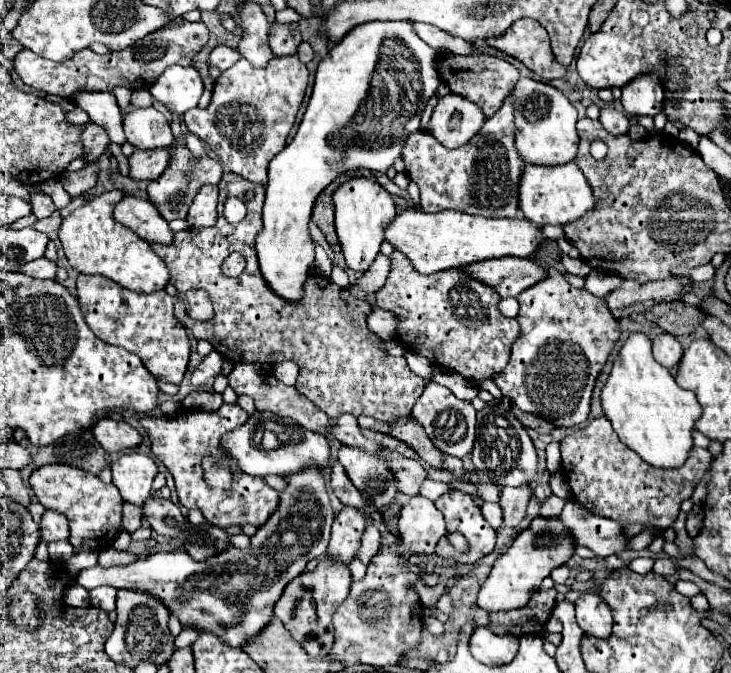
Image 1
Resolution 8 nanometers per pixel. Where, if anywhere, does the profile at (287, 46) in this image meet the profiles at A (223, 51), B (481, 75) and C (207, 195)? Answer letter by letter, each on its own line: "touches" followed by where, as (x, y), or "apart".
A: apart
B: apart
C: apart

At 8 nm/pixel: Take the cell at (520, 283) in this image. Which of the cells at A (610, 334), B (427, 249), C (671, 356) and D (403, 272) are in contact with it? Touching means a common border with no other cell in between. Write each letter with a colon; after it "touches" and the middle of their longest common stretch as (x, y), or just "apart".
A: touches (533, 284)
B: touches (495, 258)
C: apart
D: touches (481, 282)

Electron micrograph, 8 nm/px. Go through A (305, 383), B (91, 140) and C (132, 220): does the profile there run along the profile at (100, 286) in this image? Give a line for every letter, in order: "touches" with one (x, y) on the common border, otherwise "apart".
A: touches (175, 317)
B: apart
C: apart

